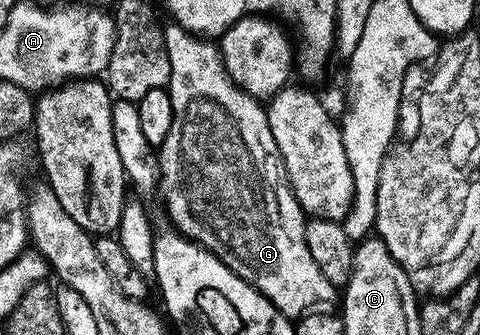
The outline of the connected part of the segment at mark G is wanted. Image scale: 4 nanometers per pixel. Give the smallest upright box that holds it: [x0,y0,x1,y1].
[156,22,336,318]

